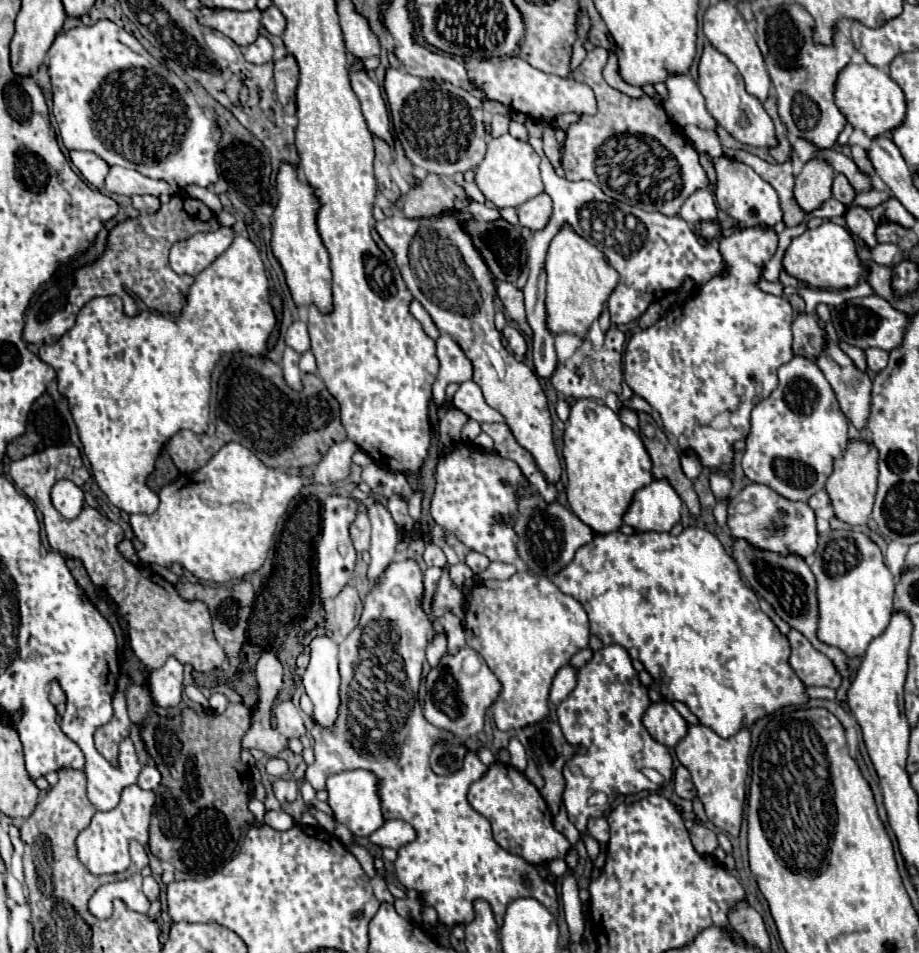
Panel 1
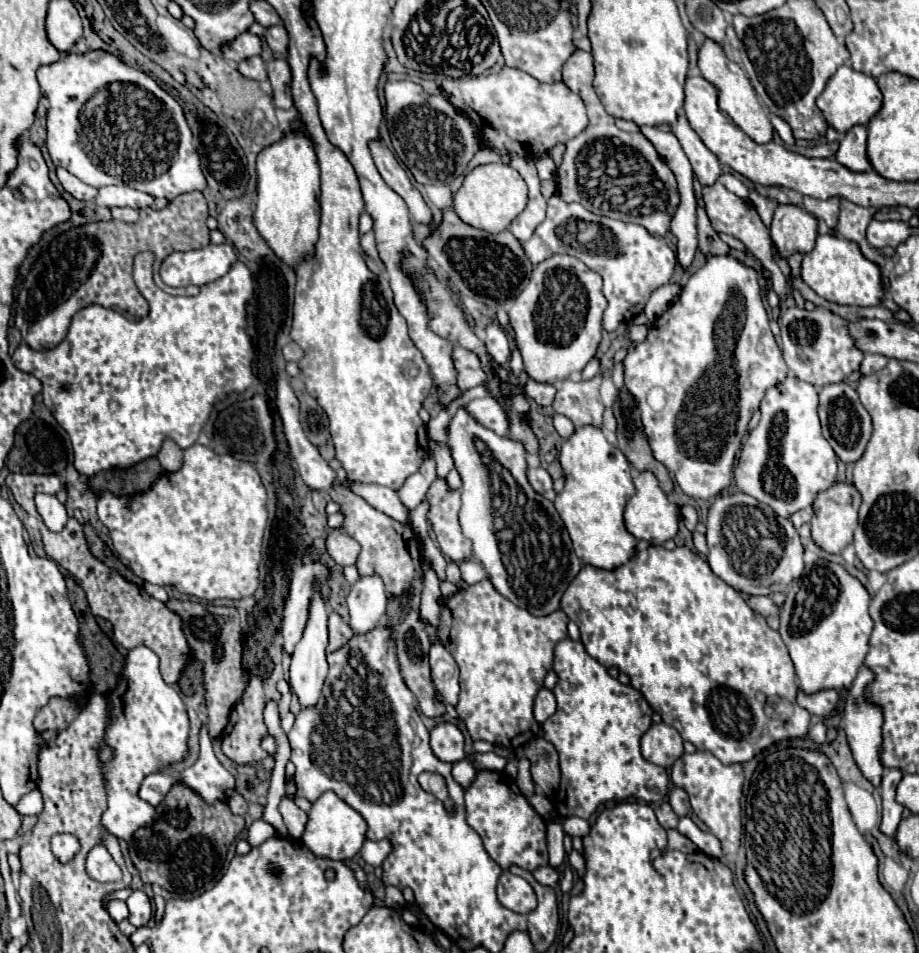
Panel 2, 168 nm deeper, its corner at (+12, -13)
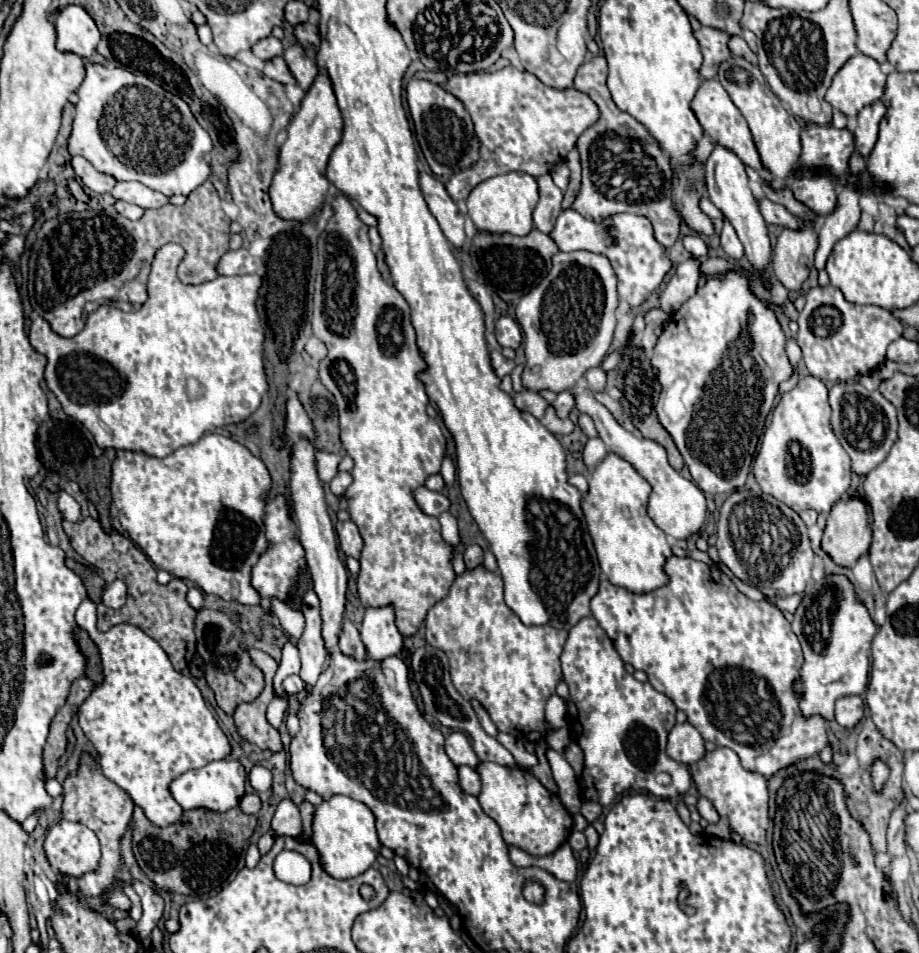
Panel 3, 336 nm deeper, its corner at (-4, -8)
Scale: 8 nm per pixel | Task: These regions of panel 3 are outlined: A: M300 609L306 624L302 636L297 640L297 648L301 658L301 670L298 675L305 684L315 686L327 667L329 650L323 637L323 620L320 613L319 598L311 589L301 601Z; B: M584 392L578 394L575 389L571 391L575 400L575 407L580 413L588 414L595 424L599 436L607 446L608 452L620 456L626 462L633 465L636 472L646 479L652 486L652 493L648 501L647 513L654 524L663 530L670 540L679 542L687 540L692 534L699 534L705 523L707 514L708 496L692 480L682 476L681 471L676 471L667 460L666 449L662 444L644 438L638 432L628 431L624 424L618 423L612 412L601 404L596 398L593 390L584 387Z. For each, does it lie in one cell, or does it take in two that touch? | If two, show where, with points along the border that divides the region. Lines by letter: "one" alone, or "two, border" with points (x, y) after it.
A: one
B: one

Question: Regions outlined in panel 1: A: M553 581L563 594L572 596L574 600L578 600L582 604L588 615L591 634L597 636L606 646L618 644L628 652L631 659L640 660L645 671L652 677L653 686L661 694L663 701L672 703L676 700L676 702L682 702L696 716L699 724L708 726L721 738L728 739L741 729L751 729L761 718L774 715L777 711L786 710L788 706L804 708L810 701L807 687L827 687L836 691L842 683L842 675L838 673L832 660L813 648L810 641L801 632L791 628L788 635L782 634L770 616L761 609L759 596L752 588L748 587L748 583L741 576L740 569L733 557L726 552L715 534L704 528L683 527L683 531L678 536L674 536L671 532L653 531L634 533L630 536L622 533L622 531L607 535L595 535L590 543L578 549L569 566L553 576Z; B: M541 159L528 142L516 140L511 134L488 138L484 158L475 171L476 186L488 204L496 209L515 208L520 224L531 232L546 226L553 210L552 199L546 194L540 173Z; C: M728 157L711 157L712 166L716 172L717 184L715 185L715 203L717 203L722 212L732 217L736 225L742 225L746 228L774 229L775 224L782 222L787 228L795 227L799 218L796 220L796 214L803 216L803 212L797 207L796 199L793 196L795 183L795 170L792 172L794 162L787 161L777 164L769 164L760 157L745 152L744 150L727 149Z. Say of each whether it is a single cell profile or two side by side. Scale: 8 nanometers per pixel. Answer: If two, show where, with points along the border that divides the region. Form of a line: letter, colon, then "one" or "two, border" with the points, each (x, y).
A: two, border (787, 635), (790, 646), (789, 663), (797, 677), (806, 687)
B: two, border (544, 191), (524, 201), (516, 210)
C: two, border (728, 157), (738, 159), (749, 165), (773, 189), (778, 196), (782, 219)

